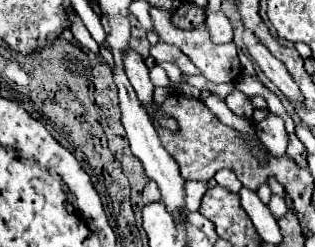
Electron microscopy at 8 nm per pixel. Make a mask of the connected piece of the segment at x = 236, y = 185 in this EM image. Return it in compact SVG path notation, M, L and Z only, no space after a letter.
M219 170L219 172L215 174L215 180L217 180L219 186L225 186L225 188L231 190L231 192L239 192L241 186L243 186L243 184L237 180L237 176L235 176L233 170Z

